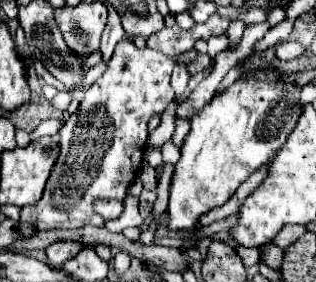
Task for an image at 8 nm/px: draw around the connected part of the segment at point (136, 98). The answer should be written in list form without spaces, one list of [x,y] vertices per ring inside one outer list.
[[[124,37],[102,77],[96,79],[96,83],[86,91],[84,101],[80,103],[78,111],[68,117],[68,121],[60,129],[60,155],[54,163],[54,169],[46,181],[44,195],[36,205],[22,207],[20,221],[32,223],[40,231],[48,229],[76,229],[84,225],[104,227],[104,219],[94,211],[96,199],[124,199],[128,193],[128,187],[136,179],[136,173],[140,171],[144,147],[148,139],[148,121],[158,113],[164,113],[164,109],[174,101],[174,91],[170,87],[170,75],[174,69],[174,61],[166,55],[160,55],[158,51],[152,51],[148,47],[138,49],[130,37]]]

